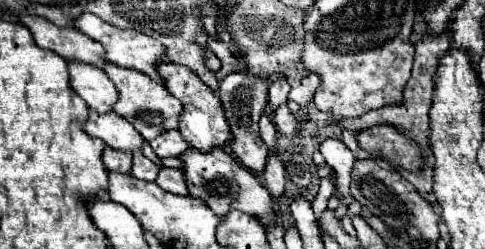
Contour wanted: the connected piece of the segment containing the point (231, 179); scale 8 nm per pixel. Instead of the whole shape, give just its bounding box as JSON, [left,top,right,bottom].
[181,148,277,230]

